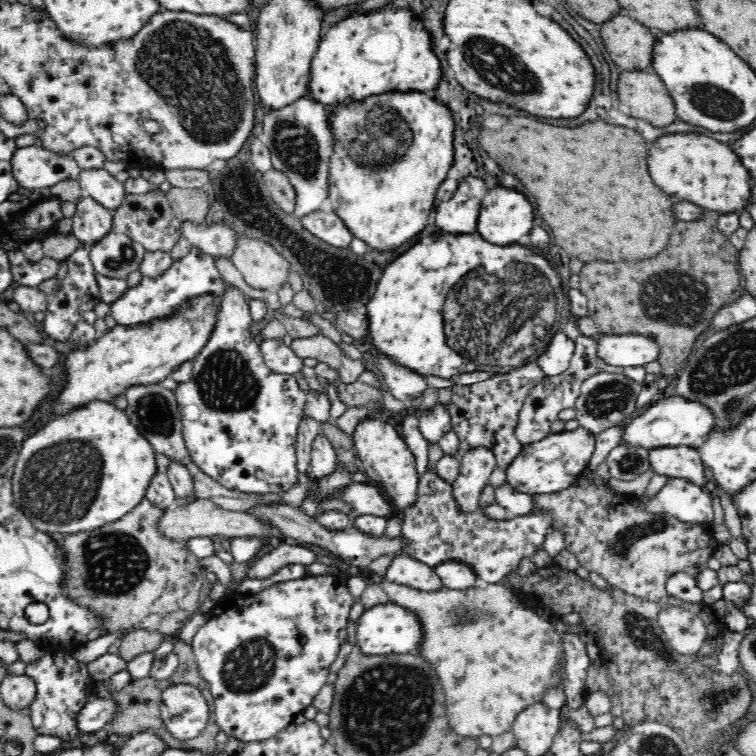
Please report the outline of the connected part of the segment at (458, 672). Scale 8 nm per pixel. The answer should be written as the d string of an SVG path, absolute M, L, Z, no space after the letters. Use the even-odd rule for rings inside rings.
M382 576L379 586L386 593L387 599L390 603L396 603L398 606L410 611L410 614L416 618L420 627L420 654L422 658L432 666L432 670L436 670L438 678L440 678L440 684L444 688L445 693L445 715L448 726L454 731L454 734L461 736L464 739L476 739L480 736L495 737L498 735L504 735L505 732L512 731L513 726L517 722L517 716L526 711L529 707L534 705L541 705L542 700L552 692L552 690L560 690L563 694L566 694L566 652L564 645L562 645L562 638L558 629L554 628L552 621L546 621L542 619L534 610L527 608L518 599L514 590L504 582L500 583L483 583L477 581L475 584L467 585L466 588L448 588L442 585L442 588L436 589L424 589L414 588L413 585L398 584L392 580L388 580L385 576Z

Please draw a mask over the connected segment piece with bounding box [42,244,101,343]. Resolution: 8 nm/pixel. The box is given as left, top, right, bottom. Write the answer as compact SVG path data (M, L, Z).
M89 245L80 246L68 258L69 269L63 279L62 286L56 294L47 297L46 311L42 321L42 332L46 334L46 342L72 342L74 327L83 319L82 313L93 310L94 304L101 299L99 289L94 279L93 262L90 256Z

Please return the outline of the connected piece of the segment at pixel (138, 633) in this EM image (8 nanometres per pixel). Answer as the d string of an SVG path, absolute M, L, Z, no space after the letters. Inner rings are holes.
M140 628L128 631L118 644L120 649L118 655L130 662L140 654L158 649L165 638L166 634L160 633L158 629L150 631L150 629Z

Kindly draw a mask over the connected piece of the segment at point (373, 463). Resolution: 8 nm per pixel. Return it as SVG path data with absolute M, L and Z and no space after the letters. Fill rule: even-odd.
M369 414L364 417L364 420L354 424L351 440L361 461L362 476L380 486L398 510L412 504L418 494L419 483L414 454L406 444L405 438L398 434L394 425L388 423L385 418Z

